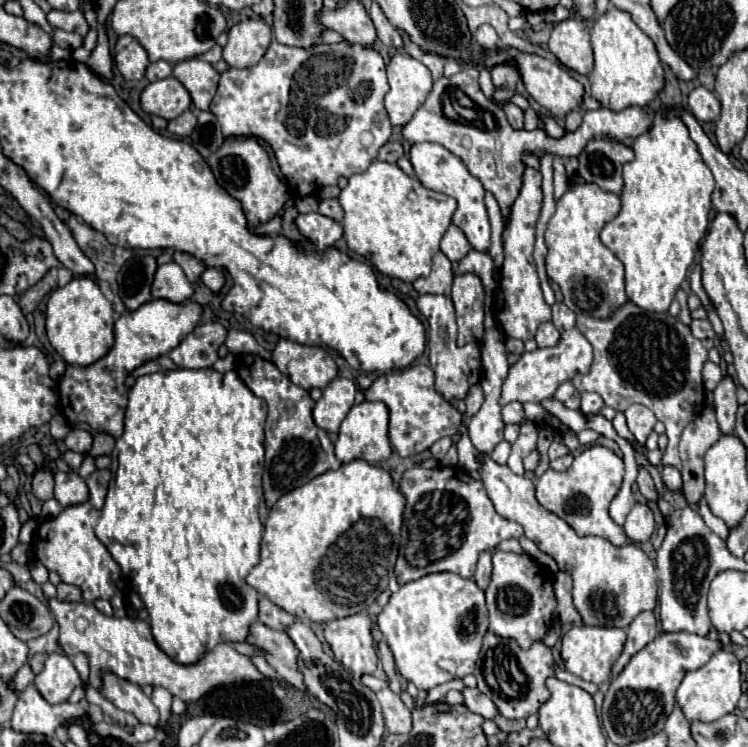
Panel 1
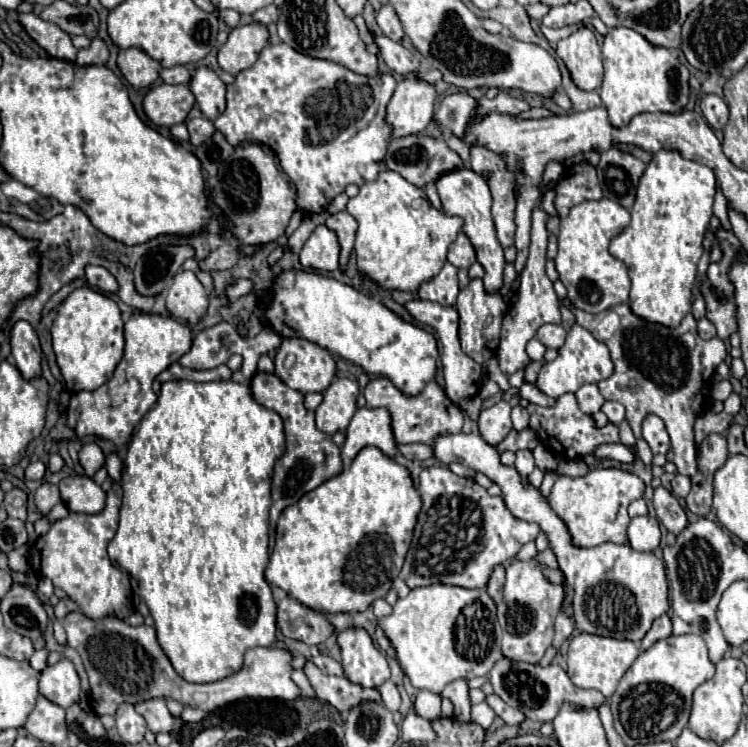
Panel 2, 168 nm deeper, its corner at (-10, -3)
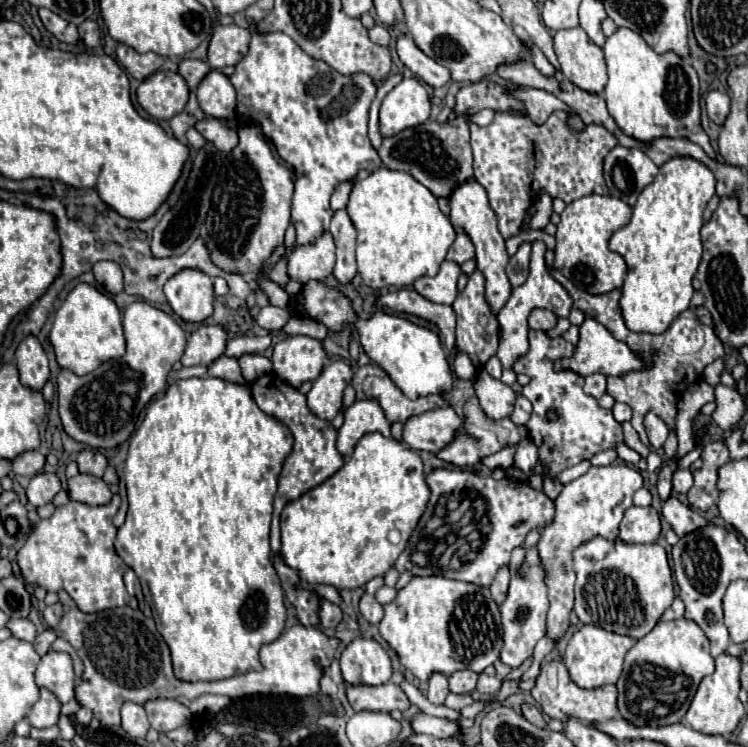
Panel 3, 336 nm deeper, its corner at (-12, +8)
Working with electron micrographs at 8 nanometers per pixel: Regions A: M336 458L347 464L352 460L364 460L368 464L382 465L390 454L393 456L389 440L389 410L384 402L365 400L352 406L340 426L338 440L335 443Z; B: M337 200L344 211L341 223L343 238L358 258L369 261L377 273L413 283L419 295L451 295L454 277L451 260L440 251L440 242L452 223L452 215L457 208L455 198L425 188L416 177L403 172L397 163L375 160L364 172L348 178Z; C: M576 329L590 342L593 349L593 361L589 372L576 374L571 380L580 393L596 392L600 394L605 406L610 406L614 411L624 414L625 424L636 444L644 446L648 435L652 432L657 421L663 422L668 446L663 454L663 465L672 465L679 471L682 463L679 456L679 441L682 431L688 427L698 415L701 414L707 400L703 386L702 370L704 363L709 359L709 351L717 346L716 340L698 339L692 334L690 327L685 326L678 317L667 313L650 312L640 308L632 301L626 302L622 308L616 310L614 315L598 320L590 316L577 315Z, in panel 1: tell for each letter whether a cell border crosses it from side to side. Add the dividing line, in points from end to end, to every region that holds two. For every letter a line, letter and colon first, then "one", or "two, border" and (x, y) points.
A: one
B: two, border (439, 251), (432, 257), (432, 265), (427, 275), (420, 276), (412, 282)
C: two, border (622, 412), (632, 403), (636, 402), (647, 407), (657, 420)

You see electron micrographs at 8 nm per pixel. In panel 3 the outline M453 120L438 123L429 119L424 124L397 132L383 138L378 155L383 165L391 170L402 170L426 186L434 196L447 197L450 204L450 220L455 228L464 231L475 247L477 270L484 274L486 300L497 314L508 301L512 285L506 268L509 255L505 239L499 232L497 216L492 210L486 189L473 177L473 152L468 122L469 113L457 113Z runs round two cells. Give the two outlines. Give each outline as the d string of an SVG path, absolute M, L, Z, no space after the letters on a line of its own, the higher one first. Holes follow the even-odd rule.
M457 113L453 120L438 123L429 119L424 124L383 138L378 155L383 165L391 170L402 170L426 186L434 196L450 197L452 189L461 181L473 177L473 152L468 122L469 113Z
M474 177L461 181L450 193L450 220L454 223L455 228L464 231L470 237L475 247L475 259L477 270L484 274L486 300L497 314L500 308L508 301L512 292L512 285L508 281L506 268L509 263L509 255L505 246L505 239L499 232L497 216L492 210L486 189Z

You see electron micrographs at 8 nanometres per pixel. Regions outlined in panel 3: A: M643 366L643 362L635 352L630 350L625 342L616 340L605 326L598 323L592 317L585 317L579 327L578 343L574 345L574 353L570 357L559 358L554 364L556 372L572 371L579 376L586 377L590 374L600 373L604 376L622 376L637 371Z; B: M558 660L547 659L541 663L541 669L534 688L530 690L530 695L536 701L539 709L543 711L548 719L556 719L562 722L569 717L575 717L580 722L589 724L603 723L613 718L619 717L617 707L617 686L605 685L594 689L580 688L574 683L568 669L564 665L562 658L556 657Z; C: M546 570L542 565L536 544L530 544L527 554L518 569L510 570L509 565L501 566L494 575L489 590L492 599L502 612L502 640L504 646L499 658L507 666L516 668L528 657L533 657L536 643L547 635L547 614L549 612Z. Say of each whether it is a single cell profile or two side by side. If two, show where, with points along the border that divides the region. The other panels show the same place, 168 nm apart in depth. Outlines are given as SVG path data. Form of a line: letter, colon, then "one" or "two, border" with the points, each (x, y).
A: one
B: one
C: two, border (512, 570), (506, 595), (498, 604)

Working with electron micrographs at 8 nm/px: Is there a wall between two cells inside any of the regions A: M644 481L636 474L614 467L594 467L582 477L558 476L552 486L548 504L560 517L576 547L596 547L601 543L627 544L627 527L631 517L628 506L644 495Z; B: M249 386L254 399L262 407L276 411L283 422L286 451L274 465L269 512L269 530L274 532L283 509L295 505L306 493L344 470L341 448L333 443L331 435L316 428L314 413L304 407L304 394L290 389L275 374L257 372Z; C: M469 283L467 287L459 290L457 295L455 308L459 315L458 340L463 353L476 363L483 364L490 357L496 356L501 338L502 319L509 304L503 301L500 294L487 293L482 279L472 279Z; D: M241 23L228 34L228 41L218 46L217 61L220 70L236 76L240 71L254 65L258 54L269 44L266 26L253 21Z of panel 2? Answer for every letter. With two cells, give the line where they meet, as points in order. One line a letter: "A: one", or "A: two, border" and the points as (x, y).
A: one
B: one
C: one
D: one

